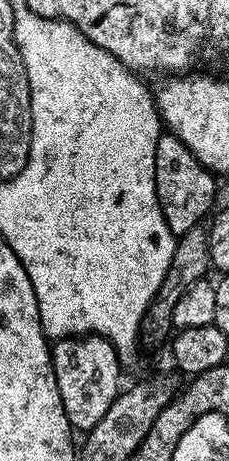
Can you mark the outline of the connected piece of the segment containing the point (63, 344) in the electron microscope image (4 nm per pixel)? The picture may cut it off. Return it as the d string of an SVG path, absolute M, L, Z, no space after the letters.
M99 335L60 339L51 348L51 364L61 393L61 405L65 405L65 417L69 417L76 432L93 430L97 421L109 413L109 405L113 405L121 390L121 364L115 346Z

